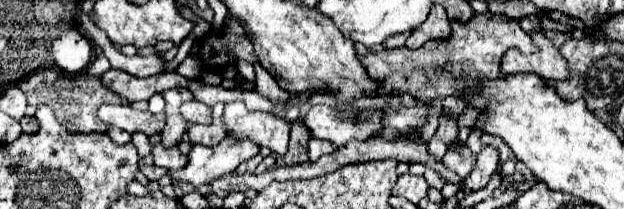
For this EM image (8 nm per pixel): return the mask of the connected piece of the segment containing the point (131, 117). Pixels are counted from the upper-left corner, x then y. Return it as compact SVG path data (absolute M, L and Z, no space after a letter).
M102 104L98 108L98 118L106 124L118 126L126 132L144 132L146 136L158 134L164 128L164 112L138 112L132 110L128 104Z

